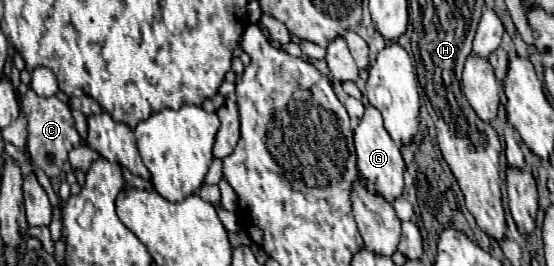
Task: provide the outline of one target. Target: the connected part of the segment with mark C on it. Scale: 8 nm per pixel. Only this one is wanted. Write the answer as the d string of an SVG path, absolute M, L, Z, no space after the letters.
M28 90L28 94L22 98L22 106L24 106L26 118L28 118L28 152L30 152L30 158L36 166L40 166L46 172L48 178L56 178L62 172L62 164L66 162L66 154L68 154L72 142L74 142L74 146L78 146L78 142L84 142L74 128L70 108L68 108L68 104L60 102L56 96L44 98L32 90Z

